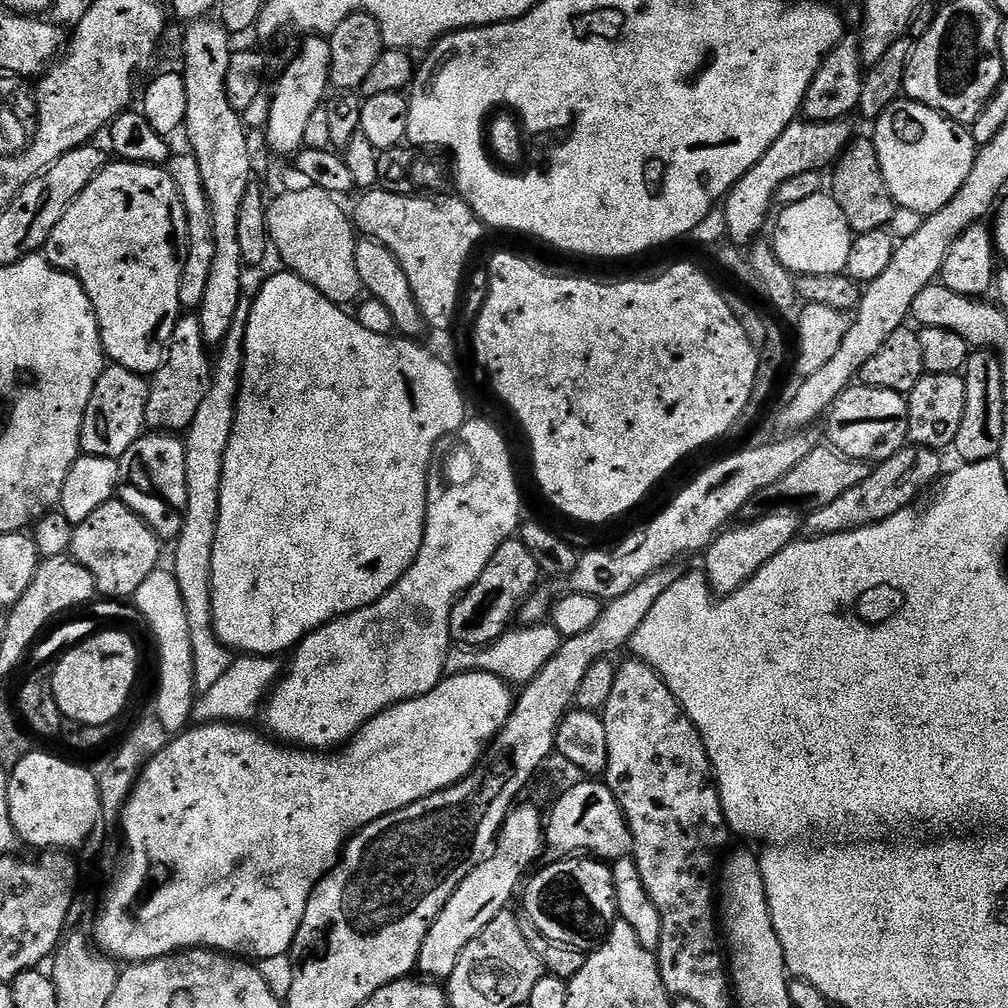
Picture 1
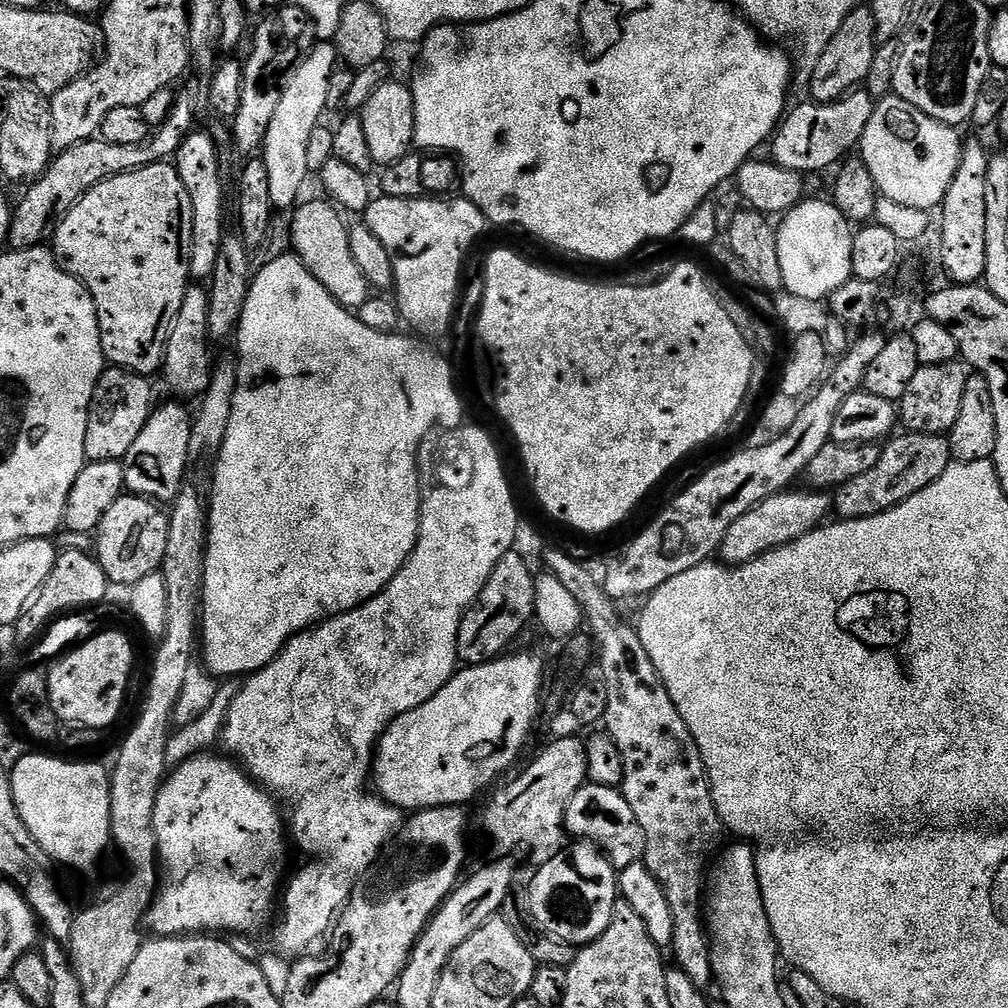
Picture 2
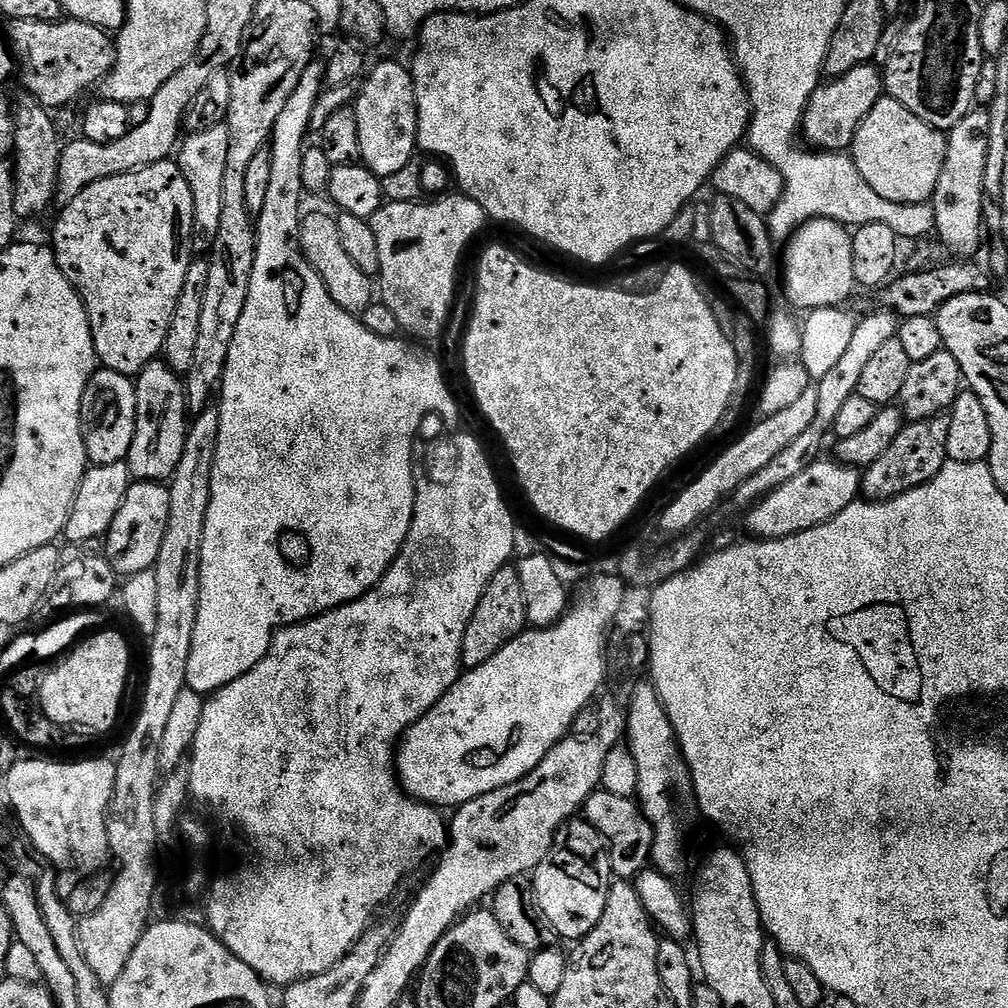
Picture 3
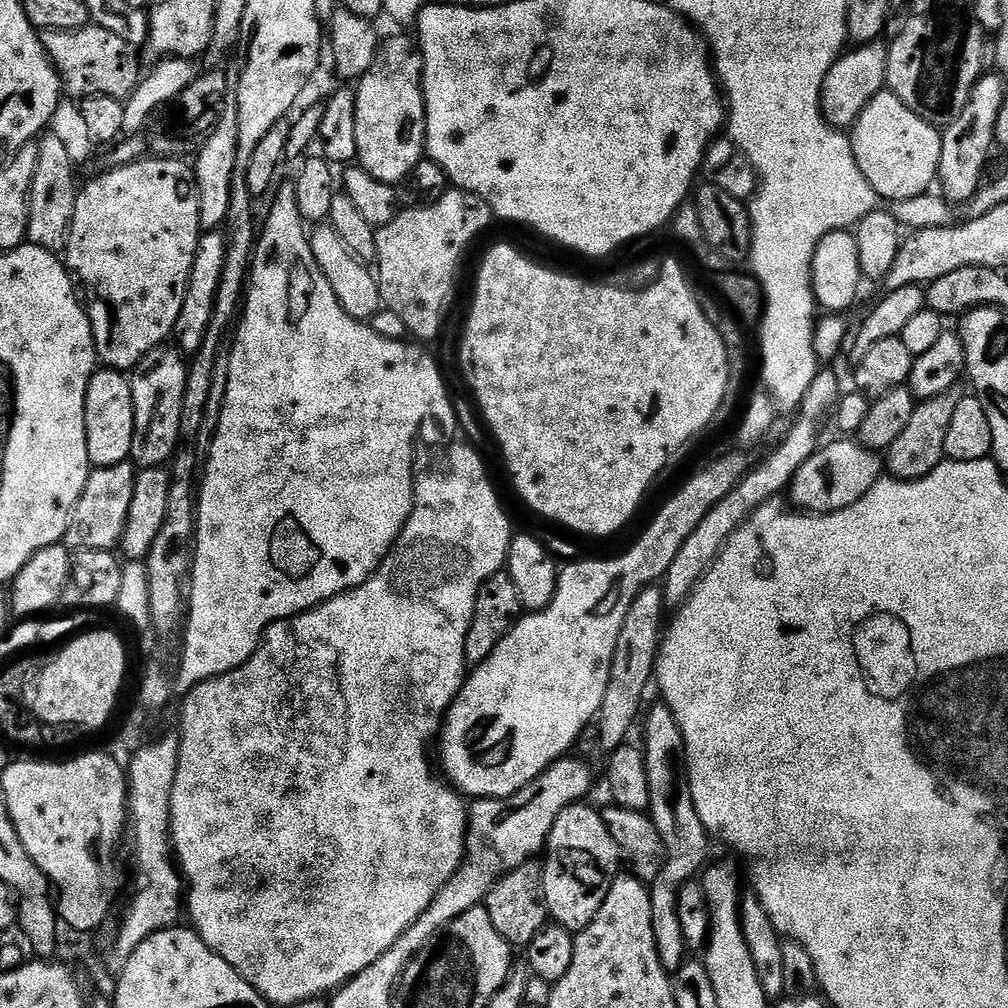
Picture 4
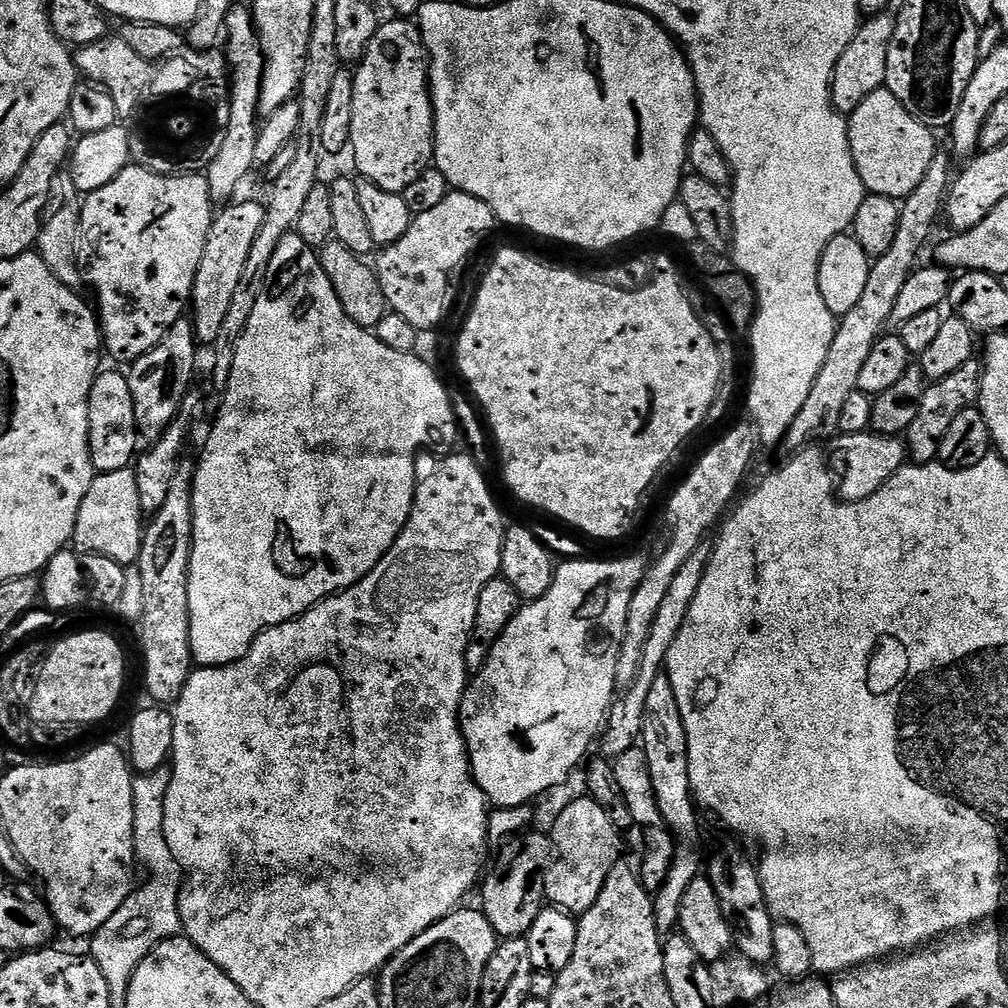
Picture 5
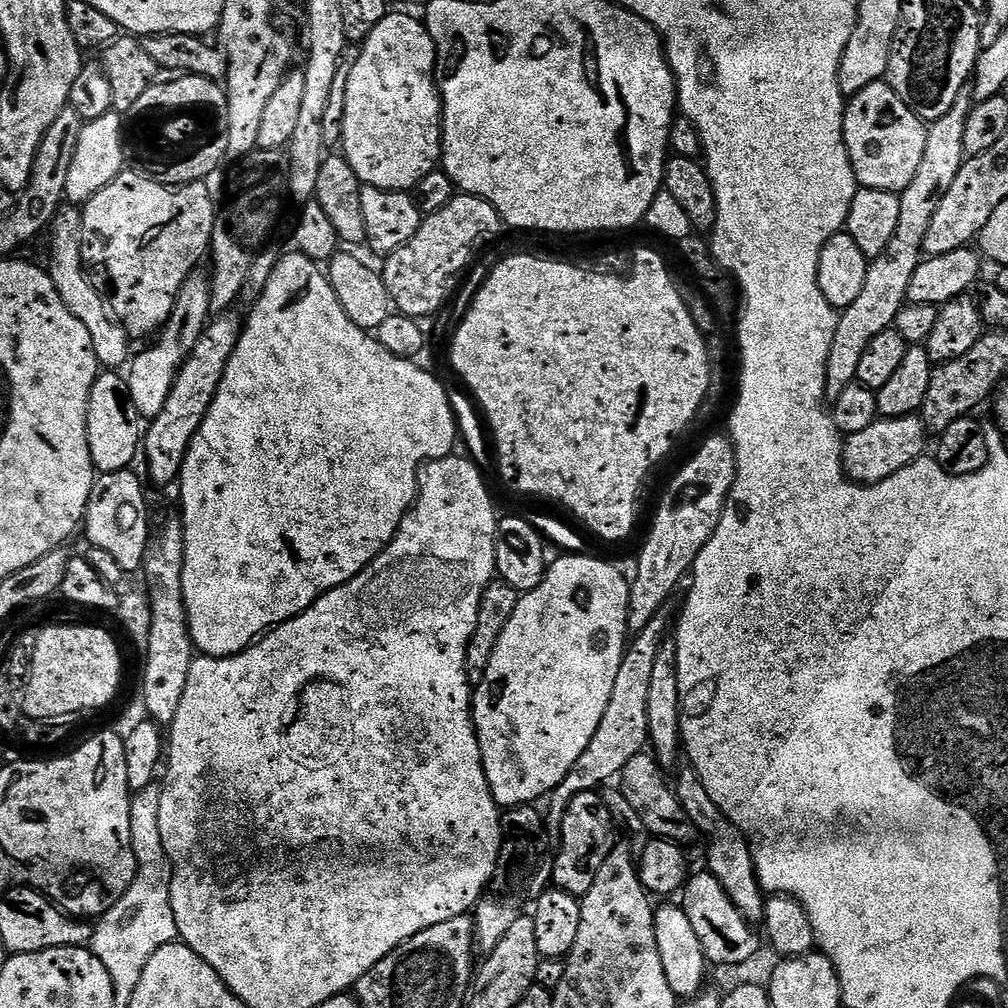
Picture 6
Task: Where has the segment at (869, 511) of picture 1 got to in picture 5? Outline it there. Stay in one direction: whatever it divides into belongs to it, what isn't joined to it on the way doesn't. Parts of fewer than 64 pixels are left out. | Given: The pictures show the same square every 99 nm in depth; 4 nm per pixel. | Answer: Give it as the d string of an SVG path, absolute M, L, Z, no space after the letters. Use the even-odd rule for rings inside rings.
M974 358L954 370L954 374L946 374L946 378L933 380L927 385L922 394L922 406L918 406L918 415L914 422L910 422L906 433L906 447L913 464L930 464L939 461L942 441L950 431L954 418L962 414L962 410L973 407L979 401L982 374L984 373L981 361Z

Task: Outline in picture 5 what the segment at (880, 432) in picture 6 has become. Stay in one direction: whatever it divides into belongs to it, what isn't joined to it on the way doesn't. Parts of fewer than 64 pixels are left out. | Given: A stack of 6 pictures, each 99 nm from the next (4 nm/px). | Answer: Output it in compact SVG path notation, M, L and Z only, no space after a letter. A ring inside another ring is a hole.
M871 430L840 434L827 445L826 463L834 481L834 492L845 502L870 498L909 459L905 441L899 436L879 436Z

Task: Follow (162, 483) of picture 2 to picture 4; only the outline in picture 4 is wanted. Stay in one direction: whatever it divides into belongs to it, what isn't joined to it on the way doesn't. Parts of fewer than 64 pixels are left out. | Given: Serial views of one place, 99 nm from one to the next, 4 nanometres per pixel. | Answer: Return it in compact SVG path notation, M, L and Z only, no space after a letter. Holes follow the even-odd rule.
M161 346L150 350L150 354L143 356L130 372L136 423L130 460L141 469L167 465L178 446L182 422L182 398L186 394L189 365L179 347L168 347Z

